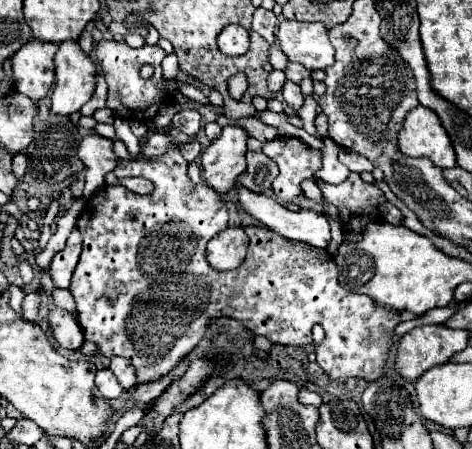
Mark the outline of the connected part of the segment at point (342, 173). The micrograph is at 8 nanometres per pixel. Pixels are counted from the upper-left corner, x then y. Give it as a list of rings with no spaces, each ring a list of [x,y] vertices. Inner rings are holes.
[[[326,137],[324,143],[326,147],[322,149],[322,169],[318,171],[318,177],[330,184],[340,184],[348,177],[350,169],[338,161],[338,145],[334,145],[330,137]]]

